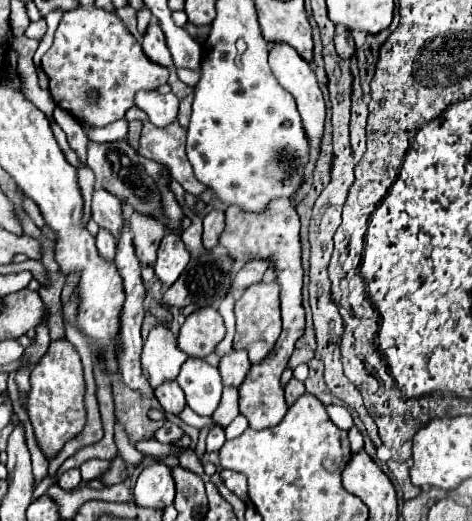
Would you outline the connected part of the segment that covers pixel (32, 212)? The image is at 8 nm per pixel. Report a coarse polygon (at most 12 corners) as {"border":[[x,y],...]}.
{"border":[[22,195],[27,215],[39,228],[45,227],[43,216],[35,202]]}

